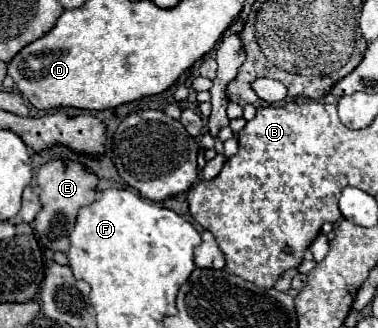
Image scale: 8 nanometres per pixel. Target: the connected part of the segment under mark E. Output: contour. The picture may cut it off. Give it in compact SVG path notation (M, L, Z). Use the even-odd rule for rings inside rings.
M54 157L40 167L36 181L40 185L42 211L34 219L34 231L44 247L48 247L52 251L66 253L70 247L68 239L70 239L70 233L74 229L78 209L84 205L90 205L96 199L98 177L78 161L64 161L60 157Z

